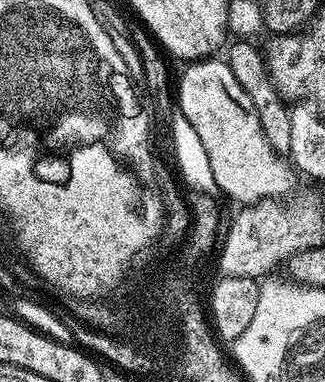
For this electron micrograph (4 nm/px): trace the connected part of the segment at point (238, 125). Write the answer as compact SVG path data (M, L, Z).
M201 59L183 66L180 73L180 82L175 82L176 105L179 111L187 118L187 122L194 127L199 140L203 144L207 158L210 159L211 170L214 171L214 180L219 192L232 201L237 201L237 206L253 205L255 201L267 201L270 195L284 195L288 188L298 180L298 174L291 164L281 154L275 153L258 123L258 111L242 91L242 83L234 79L234 71L230 71L227 60Z

